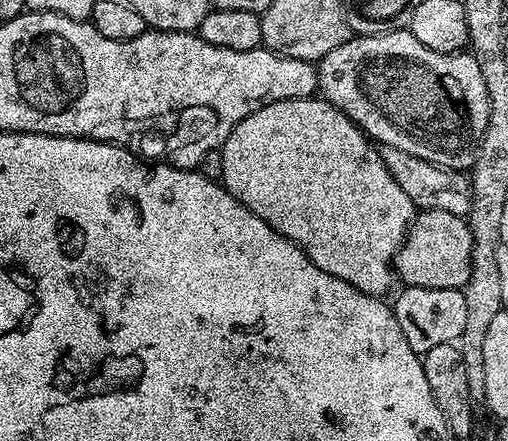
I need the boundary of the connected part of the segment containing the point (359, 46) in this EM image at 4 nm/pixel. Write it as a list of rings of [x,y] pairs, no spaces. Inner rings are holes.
[[[405,28],[352,36],[350,41],[341,43],[341,47],[329,51],[317,68],[318,92],[323,100],[343,112],[372,142],[397,147],[397,151],[409,151],[409,155],[417,155],[417,159],[425,159],[443,169],[467,171],[474,166],[489,123],[491,104],[481,67],[470,52],[433,51],[418,41],[410,28]]]

